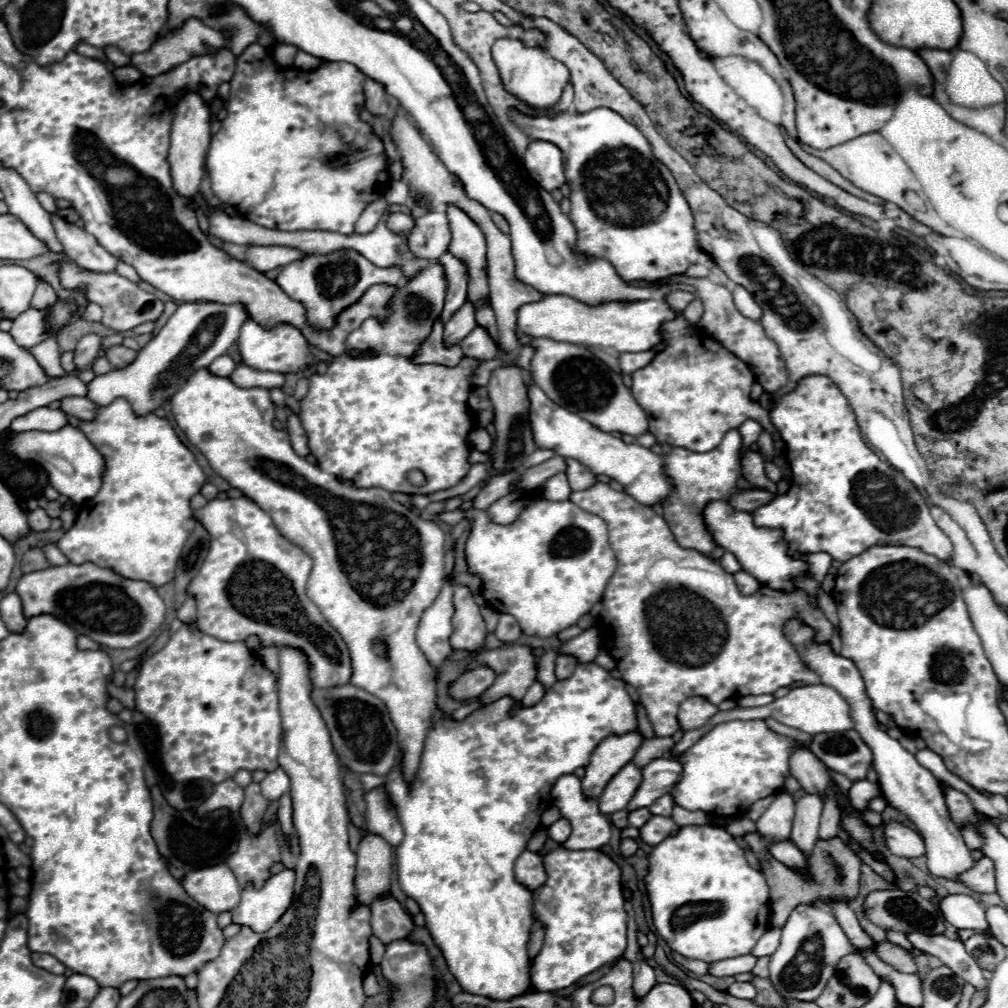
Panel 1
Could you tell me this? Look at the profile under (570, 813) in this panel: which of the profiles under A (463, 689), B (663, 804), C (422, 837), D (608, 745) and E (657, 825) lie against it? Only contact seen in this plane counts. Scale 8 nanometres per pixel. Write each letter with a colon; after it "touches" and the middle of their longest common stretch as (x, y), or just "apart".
A: apart
B: apart
C: touches (555, 783)
D: touches (586, 793)
E: apart

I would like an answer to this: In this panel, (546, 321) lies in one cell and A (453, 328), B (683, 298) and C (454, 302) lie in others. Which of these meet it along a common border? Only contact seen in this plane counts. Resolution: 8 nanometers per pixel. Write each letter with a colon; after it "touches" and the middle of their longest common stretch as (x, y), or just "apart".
A: apart
B: touches (670, 305)
C: apart

